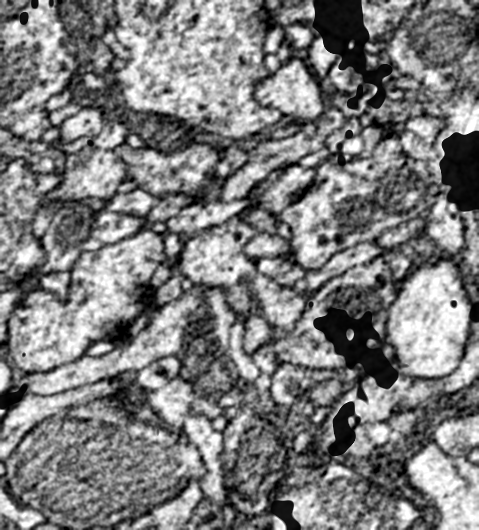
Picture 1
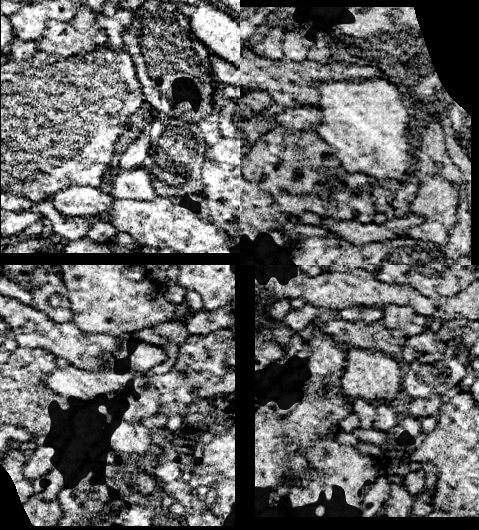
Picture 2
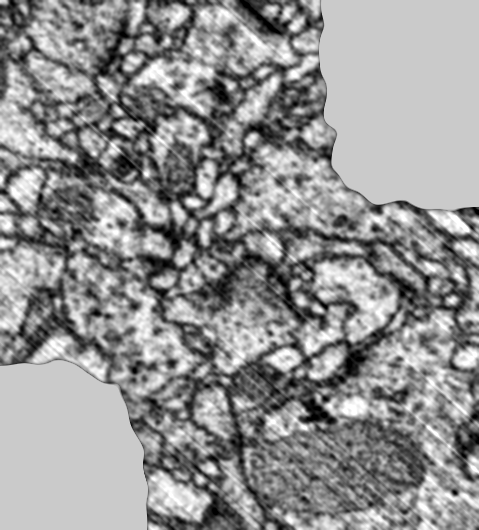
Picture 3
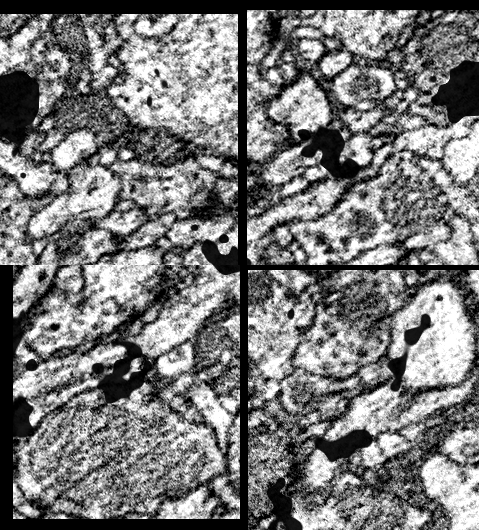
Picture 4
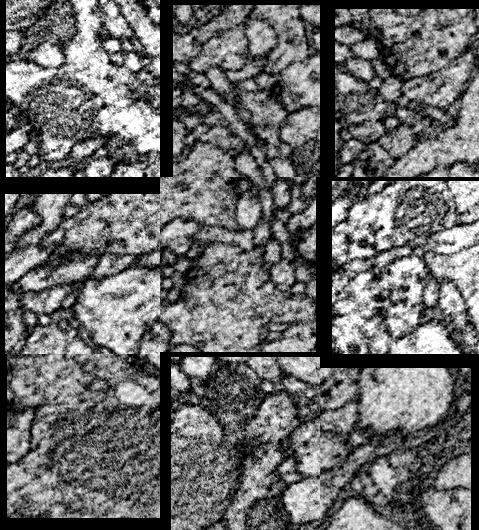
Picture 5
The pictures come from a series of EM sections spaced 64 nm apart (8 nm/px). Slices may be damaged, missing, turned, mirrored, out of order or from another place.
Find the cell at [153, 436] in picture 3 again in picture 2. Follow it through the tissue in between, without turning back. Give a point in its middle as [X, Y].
[248, 105]

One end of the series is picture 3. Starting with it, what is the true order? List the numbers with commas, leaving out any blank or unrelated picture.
3, 5, 2, 4, 1

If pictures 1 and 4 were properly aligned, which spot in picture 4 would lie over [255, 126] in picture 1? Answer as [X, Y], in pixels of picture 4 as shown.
[262, 136]

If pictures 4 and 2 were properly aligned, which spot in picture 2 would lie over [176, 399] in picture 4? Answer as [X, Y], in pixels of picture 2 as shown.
[113, 150]

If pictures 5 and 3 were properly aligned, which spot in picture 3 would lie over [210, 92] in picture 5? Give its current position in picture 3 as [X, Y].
[281, 88]

